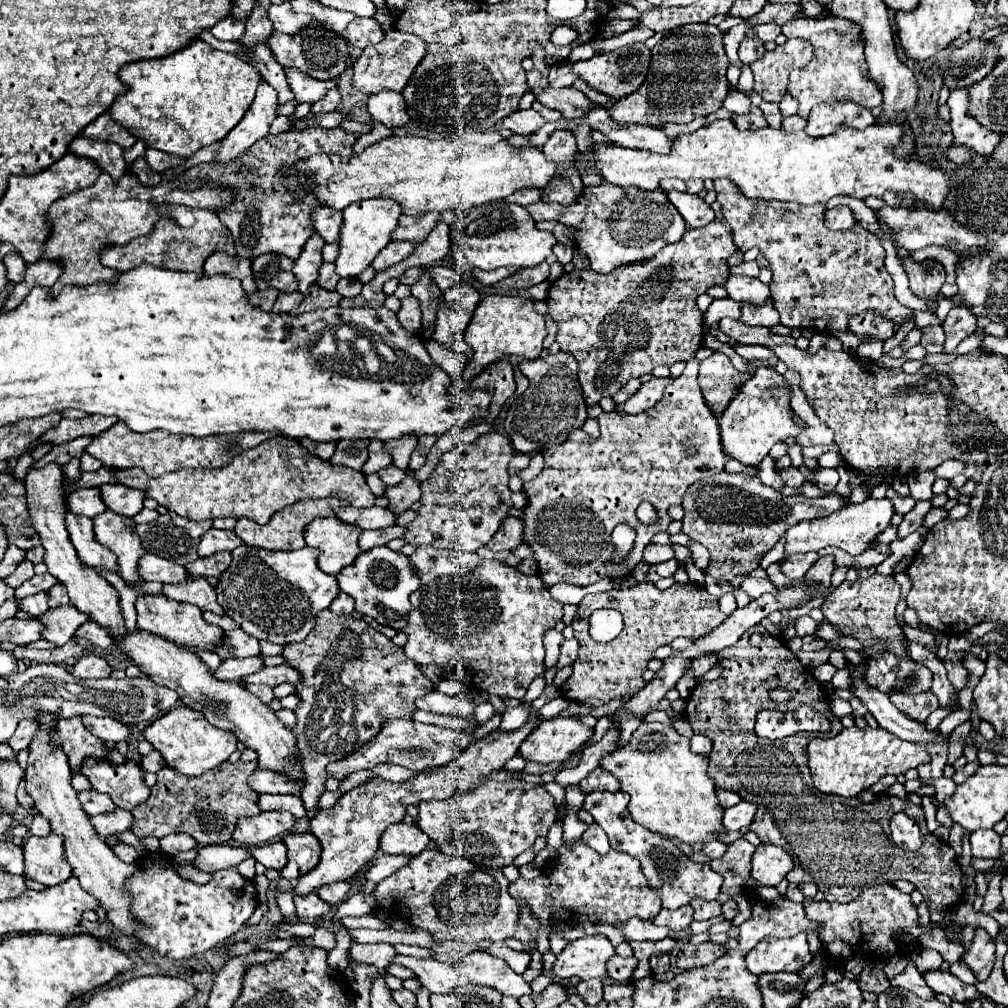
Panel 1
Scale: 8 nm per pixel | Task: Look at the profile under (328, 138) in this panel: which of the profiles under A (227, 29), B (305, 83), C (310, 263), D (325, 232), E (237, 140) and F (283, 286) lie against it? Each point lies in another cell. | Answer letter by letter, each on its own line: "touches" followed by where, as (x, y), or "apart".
A: apart
B: apart
C: touches (303, 245)
D: touches (310, 220)
E: touches (242, 152)
F: touches (276, 253)

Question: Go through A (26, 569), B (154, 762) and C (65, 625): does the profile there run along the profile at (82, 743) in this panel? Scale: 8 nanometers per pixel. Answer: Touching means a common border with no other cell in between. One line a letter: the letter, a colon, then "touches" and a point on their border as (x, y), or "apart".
A: apart
B: apart
C: apart

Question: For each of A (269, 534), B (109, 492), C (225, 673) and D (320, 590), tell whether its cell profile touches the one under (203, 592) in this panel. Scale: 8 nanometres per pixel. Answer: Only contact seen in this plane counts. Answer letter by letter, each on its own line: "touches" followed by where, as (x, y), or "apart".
A: apart
B: apart
C: apart
D: touches (217, 601)

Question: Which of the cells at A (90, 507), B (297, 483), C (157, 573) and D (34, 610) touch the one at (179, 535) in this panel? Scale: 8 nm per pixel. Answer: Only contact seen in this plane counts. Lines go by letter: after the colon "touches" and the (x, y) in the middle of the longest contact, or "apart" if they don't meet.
A: apart
B: touches (189, 518)
C: touches (165, 558)
D: apart

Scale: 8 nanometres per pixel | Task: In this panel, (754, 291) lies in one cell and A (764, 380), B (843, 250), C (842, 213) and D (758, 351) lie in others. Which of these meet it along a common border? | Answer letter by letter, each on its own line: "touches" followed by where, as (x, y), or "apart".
A: apart
B: touches (770, 291)
C: apart
D: apart

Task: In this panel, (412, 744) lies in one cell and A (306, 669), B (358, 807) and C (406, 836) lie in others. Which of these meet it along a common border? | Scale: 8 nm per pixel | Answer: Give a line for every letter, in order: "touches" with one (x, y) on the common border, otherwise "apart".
A: touches (367, 743)
B: touches (459, 754)
C: apart

